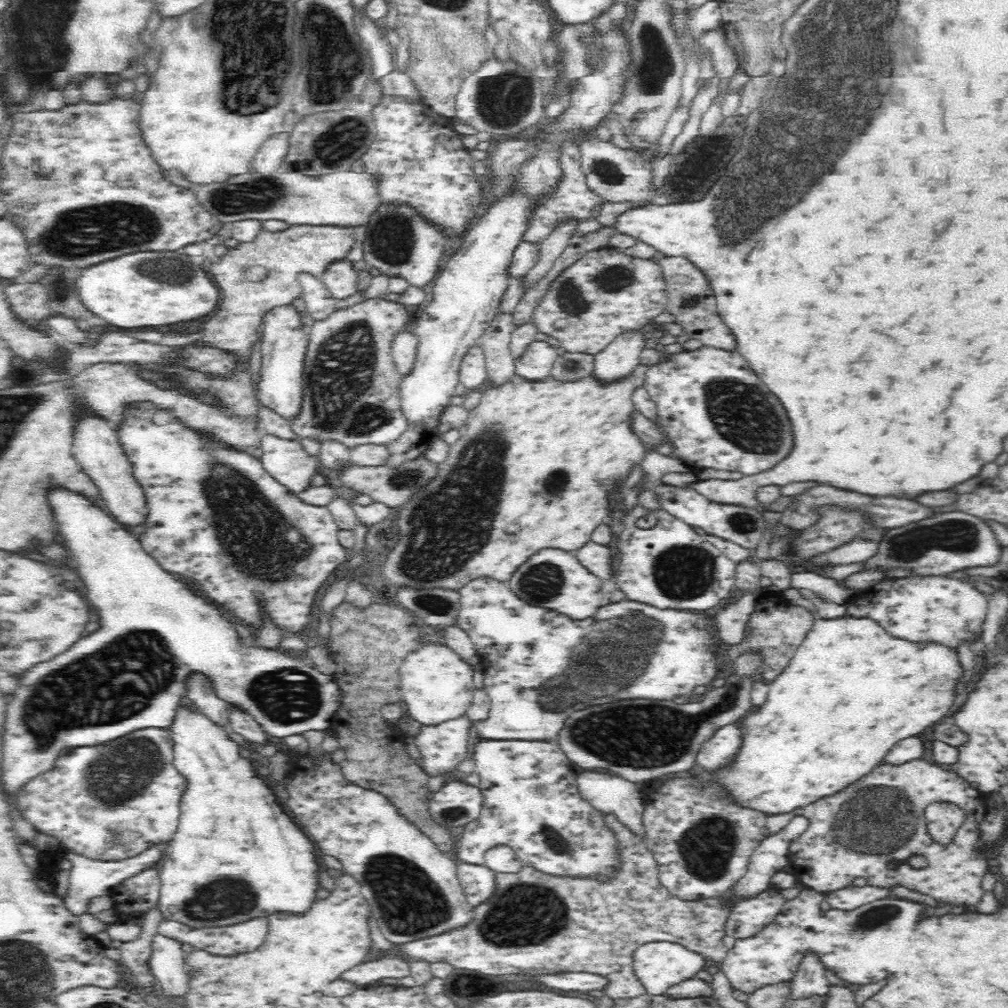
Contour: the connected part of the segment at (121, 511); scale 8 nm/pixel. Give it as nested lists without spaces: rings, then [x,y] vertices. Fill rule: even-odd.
[[[88,416],[90,420],[80,420],[80,424],[76,427],[75,439],[73,440],[72,452],[75,462],[81,464],[85,473],[92,477],[96,486],[100,489],[100,496],[104,498],[104,508],[108,512],[108,516],[124,526],[130,526],[130,528],[136,528],[136,526],[142,526],[146,522],[146,516],[148,516],[148,506],[146,506],[146,496],[144,496],[144,490],[142,486],[138,484],[138,480],[134,478],[132,474],[132,464],[128,460],[128,456],[124,454],[124,450],[120,448],[120,442],[118,442],[118,436],[116,432],[110,432],[108,426],[104,422],[98,422],[98,420],[92,420],[91,416]]]

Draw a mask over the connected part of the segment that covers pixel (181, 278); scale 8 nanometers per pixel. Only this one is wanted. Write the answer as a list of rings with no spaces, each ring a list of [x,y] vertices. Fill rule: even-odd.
[[[181,250],[176,251],[142,251],[124,252],[122,256],[115,256],[110,260],[102,260],[98,264],[82,268],[78,278],[71,282],[76,285],[77,296],[84,304],[84,308],[96,318],[104,318],[106,322],[122,328],[142,328],[142,326],[160,326],[172,324],[180,320],[198,318],[212,312],[218,302],[216,286],[208,279],[205,268],[192,266]]]

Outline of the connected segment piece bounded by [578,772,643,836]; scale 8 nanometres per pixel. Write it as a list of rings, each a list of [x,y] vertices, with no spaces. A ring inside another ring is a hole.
[[[582,772],[578,780],[580,792],[602,812],[614,812],[637,835],[643,834],[640,818],[642,794],[628,780],[602,772]]]

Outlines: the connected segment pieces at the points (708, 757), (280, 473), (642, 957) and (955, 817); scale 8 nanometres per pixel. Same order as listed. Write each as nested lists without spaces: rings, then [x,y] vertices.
[[[732,724],[728,726],[720,726],[718,730],[712,732],[712,736],[708,736],[708,740],[700,742],[694,760],[700,766],[708,766],[714,768],[716,764],[720,764],[724,758],[728,758],[738,744],[738,732]]]
[[[262,435],[258,445],[260,456],[257,461],[262,470],[289,493],[310,486],[311,477],[316,474],[319,462],[314,456],[308,455],[298,441],[288,442],[270,435]]]
[[[666,941],[647,942],[639,944],[632,951],[629,970],[646,993],[666,995],[671,986],[682,982],[685,978],[695,976],[696,970],[702,966],[702,958],[704,957],[701,954],[692,952],[680,944]]]
[[[944,802],[928,804],[921,816],[925,822],[925,833],[942,848],[952,844],[956,831],[964,822],[962,810]]]

